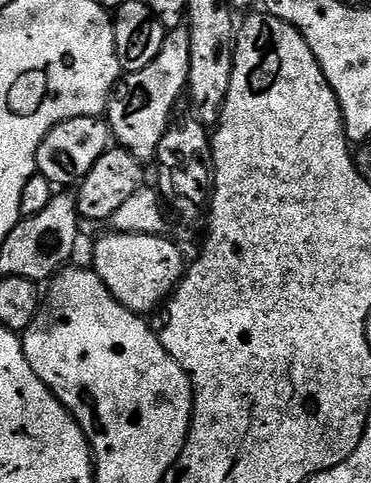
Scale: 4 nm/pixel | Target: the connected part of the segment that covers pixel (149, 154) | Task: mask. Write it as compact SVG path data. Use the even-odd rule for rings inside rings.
M169 30L165 34L163 50L159 50L159 58L155 58L151 66L143 66L143 70L122 75L114 88L107 104L109 130L112 139L136 160L148 162L156 157L160 140L170 131L174 119L173 107L188 89L190 70L191 42L188 31Z

